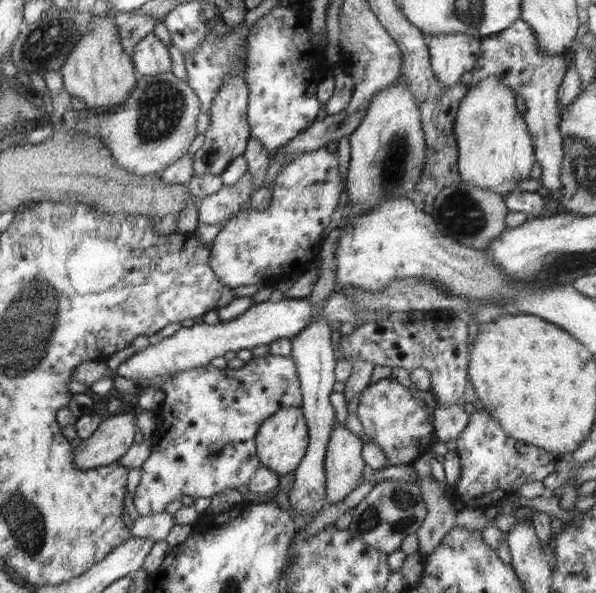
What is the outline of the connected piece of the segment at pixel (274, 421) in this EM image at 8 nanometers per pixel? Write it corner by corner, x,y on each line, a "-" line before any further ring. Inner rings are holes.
282,407
260,426
256,435
256,451
260,456
260,465
269,467
273,473
285,475
291,473
303,461
311,441
307,420
300,407

